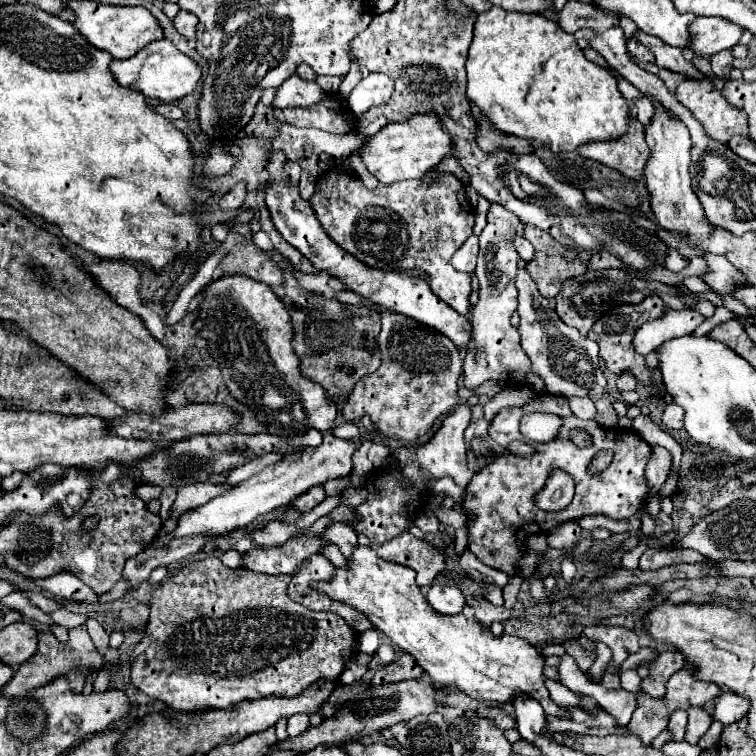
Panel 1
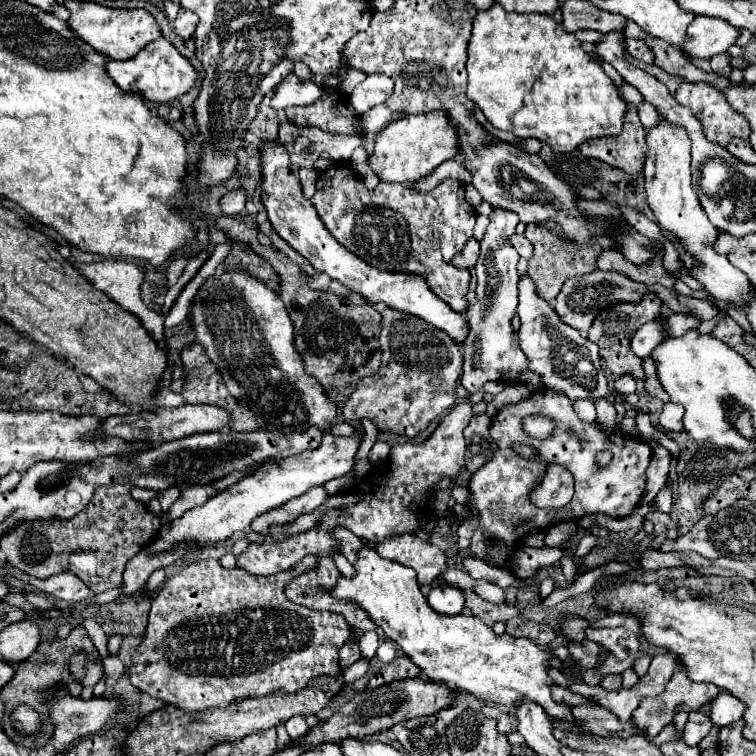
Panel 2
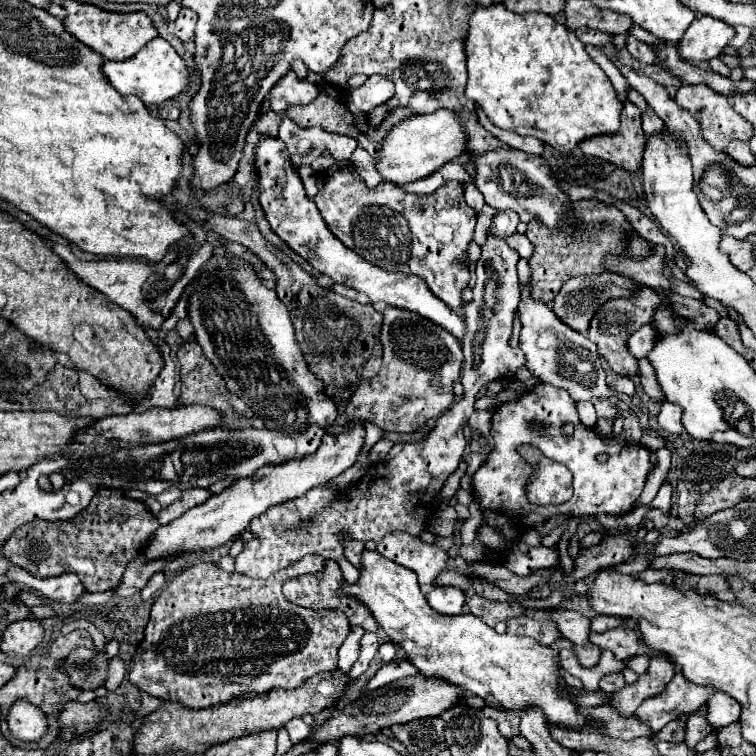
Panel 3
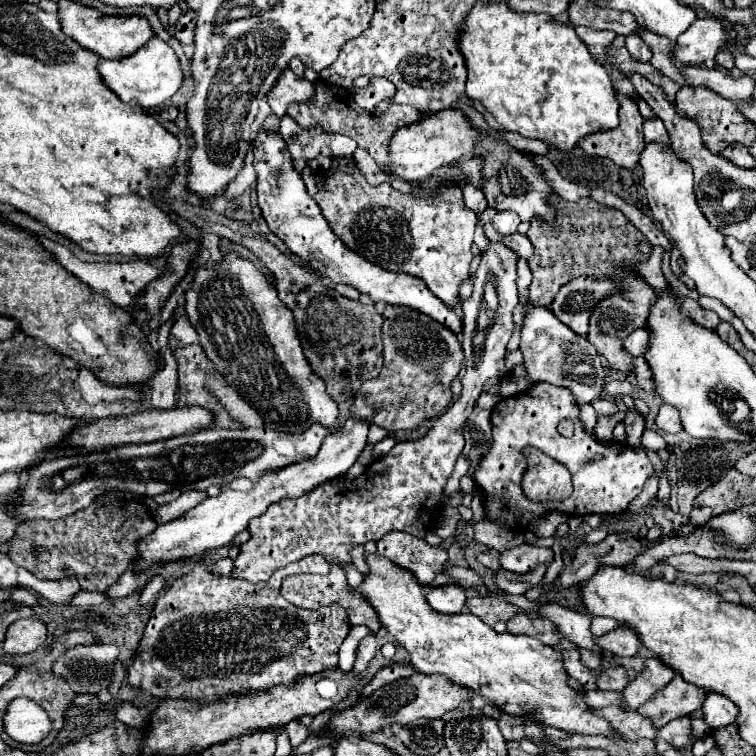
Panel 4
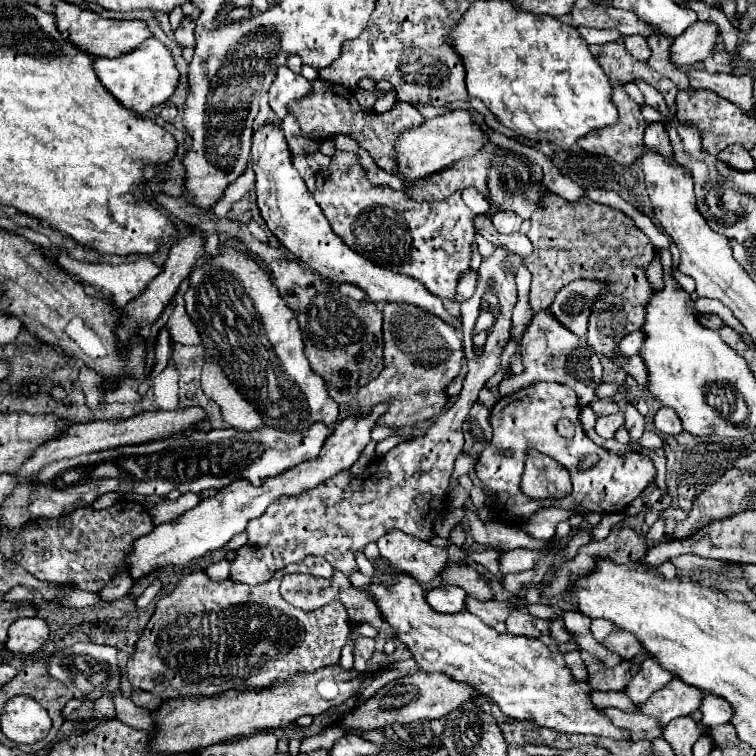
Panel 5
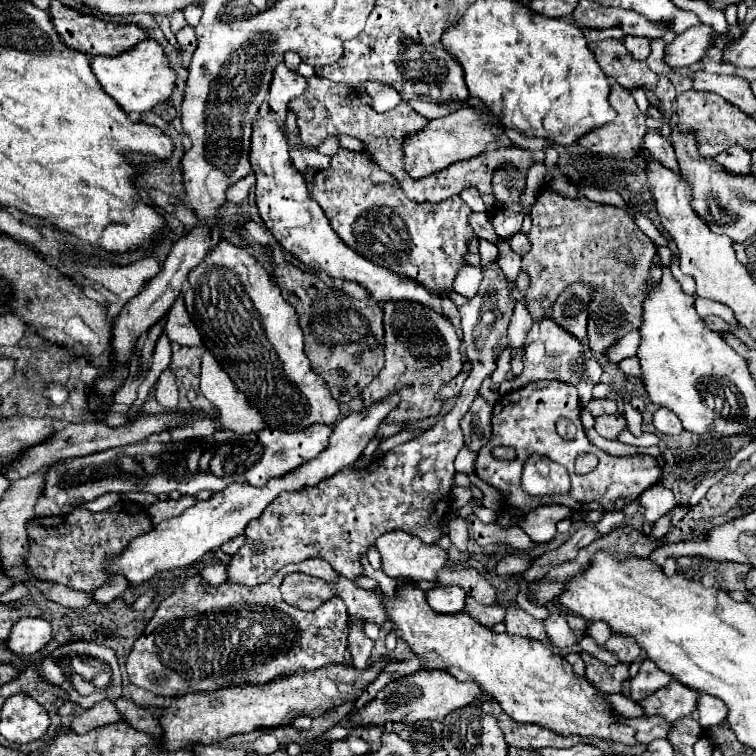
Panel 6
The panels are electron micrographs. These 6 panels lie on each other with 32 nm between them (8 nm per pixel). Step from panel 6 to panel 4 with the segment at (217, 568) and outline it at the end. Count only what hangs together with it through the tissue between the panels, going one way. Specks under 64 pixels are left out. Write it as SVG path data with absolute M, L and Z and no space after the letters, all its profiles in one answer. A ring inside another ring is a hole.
M222 558L222 560L214 562L214 564L210 564L210 572L214 576L228 576L230 570L232 570L232 560L230 558Z

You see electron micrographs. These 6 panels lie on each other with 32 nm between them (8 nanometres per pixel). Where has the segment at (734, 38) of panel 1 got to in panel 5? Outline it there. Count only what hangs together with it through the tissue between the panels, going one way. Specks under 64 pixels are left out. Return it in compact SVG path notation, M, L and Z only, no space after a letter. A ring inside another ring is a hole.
M696 22L684 34L676 36L670 46L670 62L674 66L692 66L712 56L720 40L720 32L712 22Z

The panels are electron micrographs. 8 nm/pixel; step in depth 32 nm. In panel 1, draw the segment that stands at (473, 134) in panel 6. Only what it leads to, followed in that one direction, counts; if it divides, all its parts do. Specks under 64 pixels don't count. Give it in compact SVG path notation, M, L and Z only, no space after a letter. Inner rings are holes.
M416 114L404 122L386 124L378 134L368 138L360 150L366 168L384 184L402 180L420 180L434 170L446 156L452 156L452 136L444 130L438 116Z

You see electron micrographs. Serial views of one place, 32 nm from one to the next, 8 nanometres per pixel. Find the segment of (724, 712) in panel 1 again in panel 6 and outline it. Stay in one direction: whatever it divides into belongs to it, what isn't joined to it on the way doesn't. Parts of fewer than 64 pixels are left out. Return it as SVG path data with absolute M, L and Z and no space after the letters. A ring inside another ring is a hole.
M700 694L698 696L698 724L702 728L708 728L708 726L716 726L720 722L726 720L726 714L728 714L728 708L724 704L720 704L718 698L714 696L708 696L708 694Z

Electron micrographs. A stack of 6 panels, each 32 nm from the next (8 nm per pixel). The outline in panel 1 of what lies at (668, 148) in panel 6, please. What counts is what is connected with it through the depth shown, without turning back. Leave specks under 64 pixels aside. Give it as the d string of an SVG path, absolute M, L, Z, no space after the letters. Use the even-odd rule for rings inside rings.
M642 96L640 100L636 100L634 110L636 110L636 114L638 114L638 120L640 120L644 126L648 126L648 120L652 120L652 112L654 112L652 102L650 102L646 96Z

